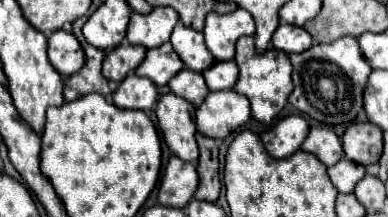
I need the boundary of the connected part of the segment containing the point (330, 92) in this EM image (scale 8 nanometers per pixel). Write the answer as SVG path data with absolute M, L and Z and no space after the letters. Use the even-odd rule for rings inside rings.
M338 38L330 44L314 44L308 52L300 52L300 56L290 56L294 66L292 82L294 92L290 94L290 104L310 118L326 124L350 124L356 120L362 110L362 92L370 74L370 66L364 60L356 38Z

